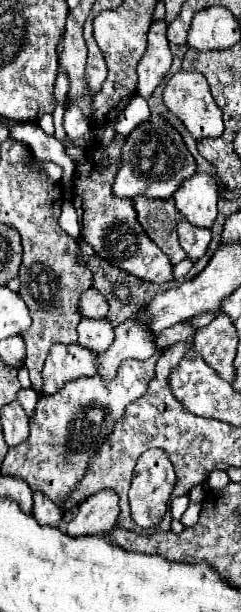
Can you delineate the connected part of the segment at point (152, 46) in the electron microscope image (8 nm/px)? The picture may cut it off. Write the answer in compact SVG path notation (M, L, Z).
M158 20L150 26L148 32L148 48L142 60L138 62L138 90L136 94L142 98L150 98L156 86L164 80L172 64L172 54L166 38L166 24Z

